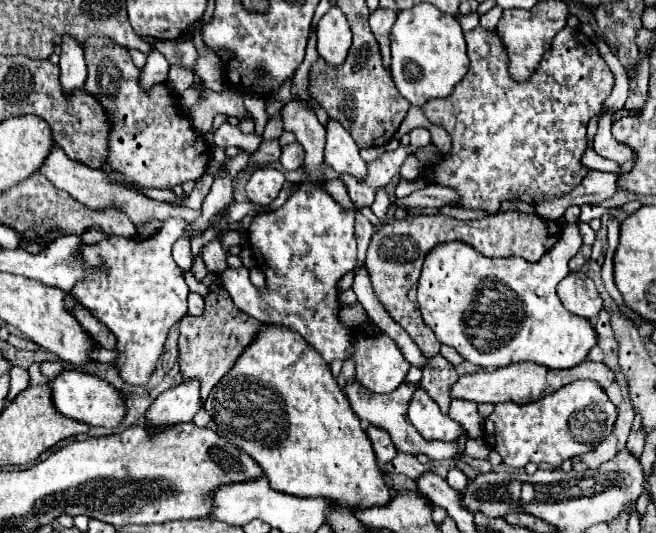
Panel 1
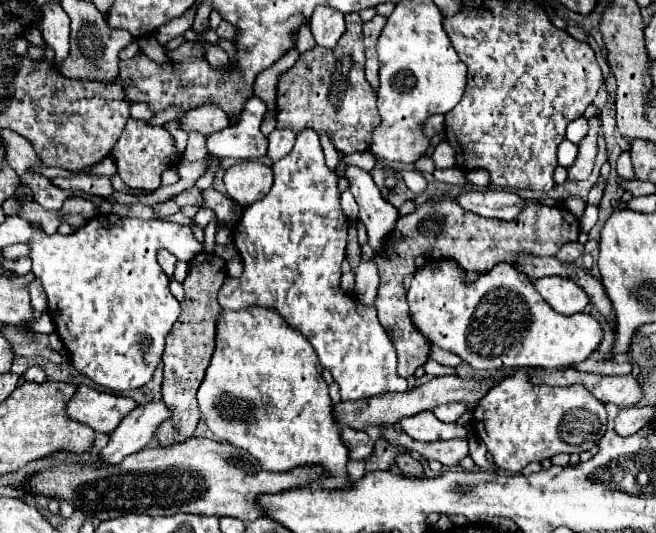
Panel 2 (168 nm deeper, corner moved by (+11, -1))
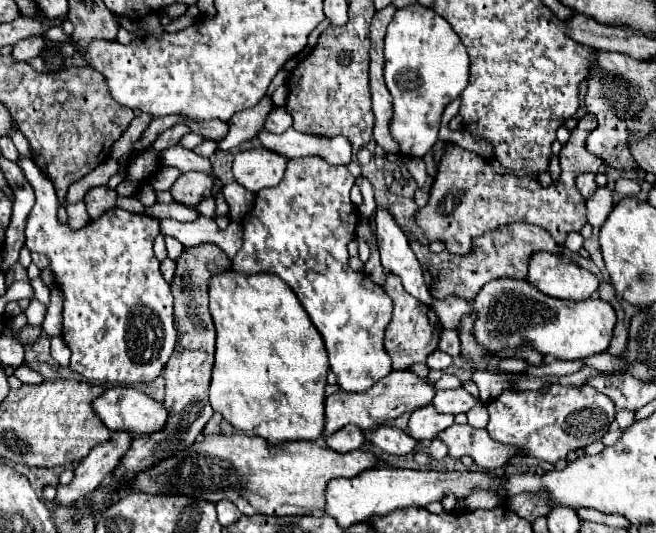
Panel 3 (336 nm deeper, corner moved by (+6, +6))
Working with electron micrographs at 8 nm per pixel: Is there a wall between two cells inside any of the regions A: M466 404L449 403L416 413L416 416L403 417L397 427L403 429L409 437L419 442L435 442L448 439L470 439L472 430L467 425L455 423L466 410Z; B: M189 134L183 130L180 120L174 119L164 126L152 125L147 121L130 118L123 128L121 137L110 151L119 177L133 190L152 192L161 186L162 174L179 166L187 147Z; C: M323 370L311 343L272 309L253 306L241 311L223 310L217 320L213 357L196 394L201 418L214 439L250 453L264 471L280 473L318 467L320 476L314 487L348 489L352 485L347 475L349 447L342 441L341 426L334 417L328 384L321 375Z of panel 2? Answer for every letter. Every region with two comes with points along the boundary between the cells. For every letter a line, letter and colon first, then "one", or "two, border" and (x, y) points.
A: two, border (433, 410), (443, 422), (454, 423)
B: two, border (162, 126), (171, 135), (174, 146), (181, 158)
C: one

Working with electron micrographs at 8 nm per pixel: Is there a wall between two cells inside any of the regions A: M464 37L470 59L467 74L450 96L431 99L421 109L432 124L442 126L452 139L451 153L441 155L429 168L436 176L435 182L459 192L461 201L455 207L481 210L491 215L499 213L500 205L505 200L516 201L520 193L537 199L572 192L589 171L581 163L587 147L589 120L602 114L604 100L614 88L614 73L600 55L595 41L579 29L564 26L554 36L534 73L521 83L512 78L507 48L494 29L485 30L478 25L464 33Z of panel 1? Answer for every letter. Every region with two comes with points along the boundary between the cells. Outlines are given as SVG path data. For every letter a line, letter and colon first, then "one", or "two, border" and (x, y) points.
A: one

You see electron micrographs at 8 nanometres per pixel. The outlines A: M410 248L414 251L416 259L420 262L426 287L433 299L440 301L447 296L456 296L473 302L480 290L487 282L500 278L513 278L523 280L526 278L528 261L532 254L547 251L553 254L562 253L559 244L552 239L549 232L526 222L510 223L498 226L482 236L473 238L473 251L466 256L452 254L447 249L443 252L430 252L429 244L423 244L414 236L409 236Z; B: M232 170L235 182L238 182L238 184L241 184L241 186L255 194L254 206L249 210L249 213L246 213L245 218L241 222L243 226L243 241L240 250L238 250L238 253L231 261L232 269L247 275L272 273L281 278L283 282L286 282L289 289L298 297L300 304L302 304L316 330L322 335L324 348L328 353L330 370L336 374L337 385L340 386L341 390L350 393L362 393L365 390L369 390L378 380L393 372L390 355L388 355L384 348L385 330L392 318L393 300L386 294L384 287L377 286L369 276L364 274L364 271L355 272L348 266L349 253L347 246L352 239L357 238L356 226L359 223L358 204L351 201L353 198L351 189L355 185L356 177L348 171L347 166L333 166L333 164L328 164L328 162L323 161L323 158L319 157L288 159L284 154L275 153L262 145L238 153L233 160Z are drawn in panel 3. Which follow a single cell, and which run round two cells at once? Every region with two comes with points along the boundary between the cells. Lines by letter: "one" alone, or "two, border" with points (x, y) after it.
A: one
B: two, border (288, 159), (281, 180), (276, 185), (262, 188), (255, 195)

